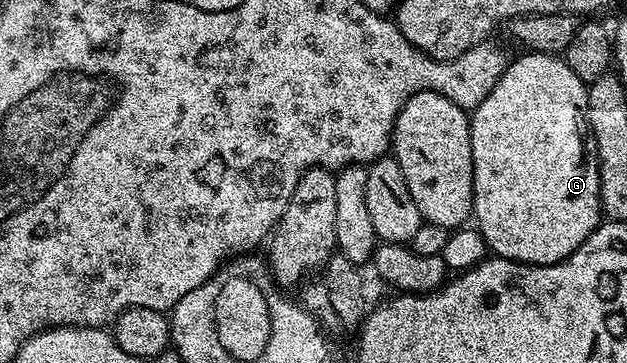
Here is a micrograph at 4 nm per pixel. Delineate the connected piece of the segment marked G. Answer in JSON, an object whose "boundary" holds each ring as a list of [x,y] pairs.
{"boundary":[[[525,52],[522,58],[514,57],[509,67],[499,76],[495,88],[479,104],[476,110],[472,111],[469,119],[469,131],[471,132],[471,156],[473,157],[473,218],[476,229],[480,230],[486,247],[496,257],[510,258],[516,262],[526,262],[536,266],[550,266],[556,262],[563,262],[591,232],[595,232],[603,221],[601,212],[601,189],[599,188],[599,168],[597,167],[597,147],[589,132],[589,120],[585,117],[587,112],[587,96],[589,91],[586,83],[571,72],[571,68],[565,62],[564,57],[556,54],[541,54]]]}

